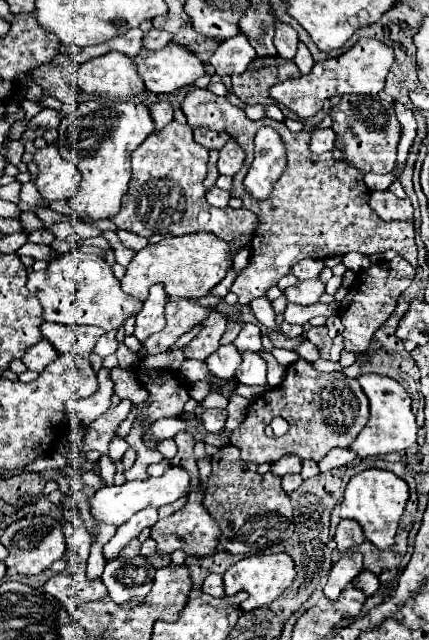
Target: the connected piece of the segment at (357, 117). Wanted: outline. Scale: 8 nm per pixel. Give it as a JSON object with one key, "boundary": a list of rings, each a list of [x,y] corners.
{"boundary":[[[342,96],[340,104],[330,110],[334,120],[332,130],[336,132],[336,148],[346,152],[346,162],[356,166],[360,172],[388,174],[396,168],[396,148],[400,140],[400,122],[396,120],[392,102],[380,96]]]}

